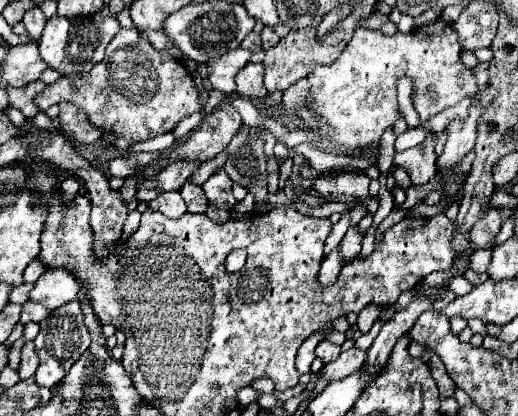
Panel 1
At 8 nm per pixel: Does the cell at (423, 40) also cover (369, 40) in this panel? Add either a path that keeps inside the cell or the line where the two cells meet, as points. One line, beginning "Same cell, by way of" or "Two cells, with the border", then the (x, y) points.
Same cell, by way of (395, 56)

